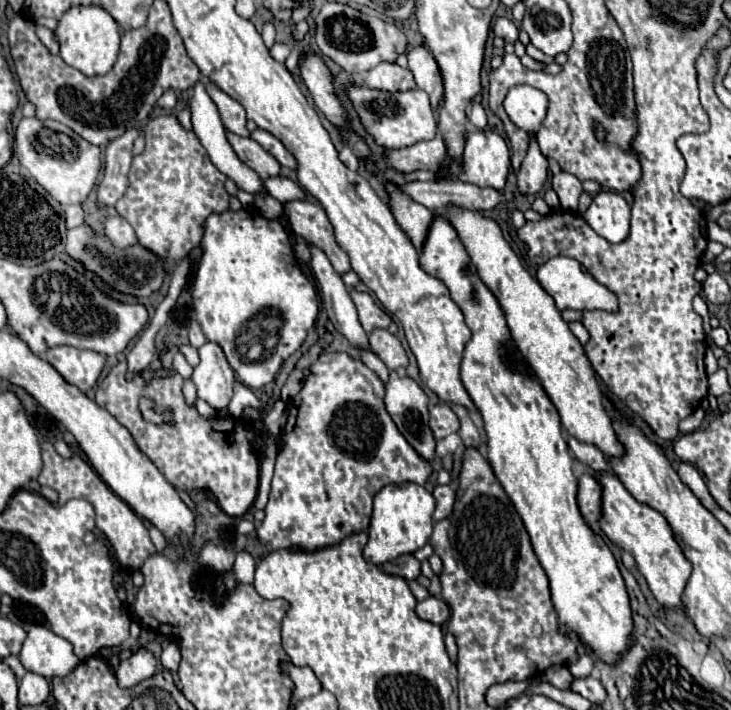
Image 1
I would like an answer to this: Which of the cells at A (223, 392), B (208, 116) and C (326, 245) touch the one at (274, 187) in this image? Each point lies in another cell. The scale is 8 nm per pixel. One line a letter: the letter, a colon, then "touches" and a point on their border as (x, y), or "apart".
A: apart
B: touches (264, 185)
C: touches (294, 199)

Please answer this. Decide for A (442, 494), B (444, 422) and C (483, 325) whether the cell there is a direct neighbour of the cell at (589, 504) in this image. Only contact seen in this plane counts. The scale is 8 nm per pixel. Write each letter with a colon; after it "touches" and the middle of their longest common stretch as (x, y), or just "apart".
A: apart
B: apart
C: touches (577, 502)

